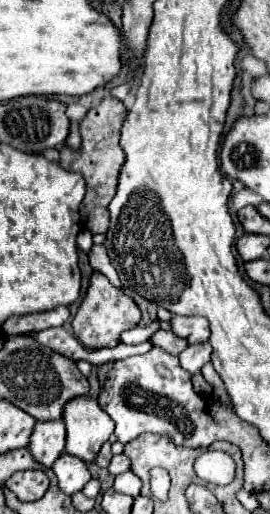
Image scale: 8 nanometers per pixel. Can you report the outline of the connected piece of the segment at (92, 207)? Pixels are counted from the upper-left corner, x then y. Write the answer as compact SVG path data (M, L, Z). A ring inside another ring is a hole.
M106 96L96 108L88 110L84 120L80 122L80 136L82 136L80 148L68 150L68 146L62 146L60 150L60 166L66 170L80 172L86 180L86 196L80 208L80 222L82 228L90 230L92 234L102 234L108 228L108 202L116 194L118 172L120 166L124 164L124 152L118 144L124 116L126 116L124 104L112 96Z

